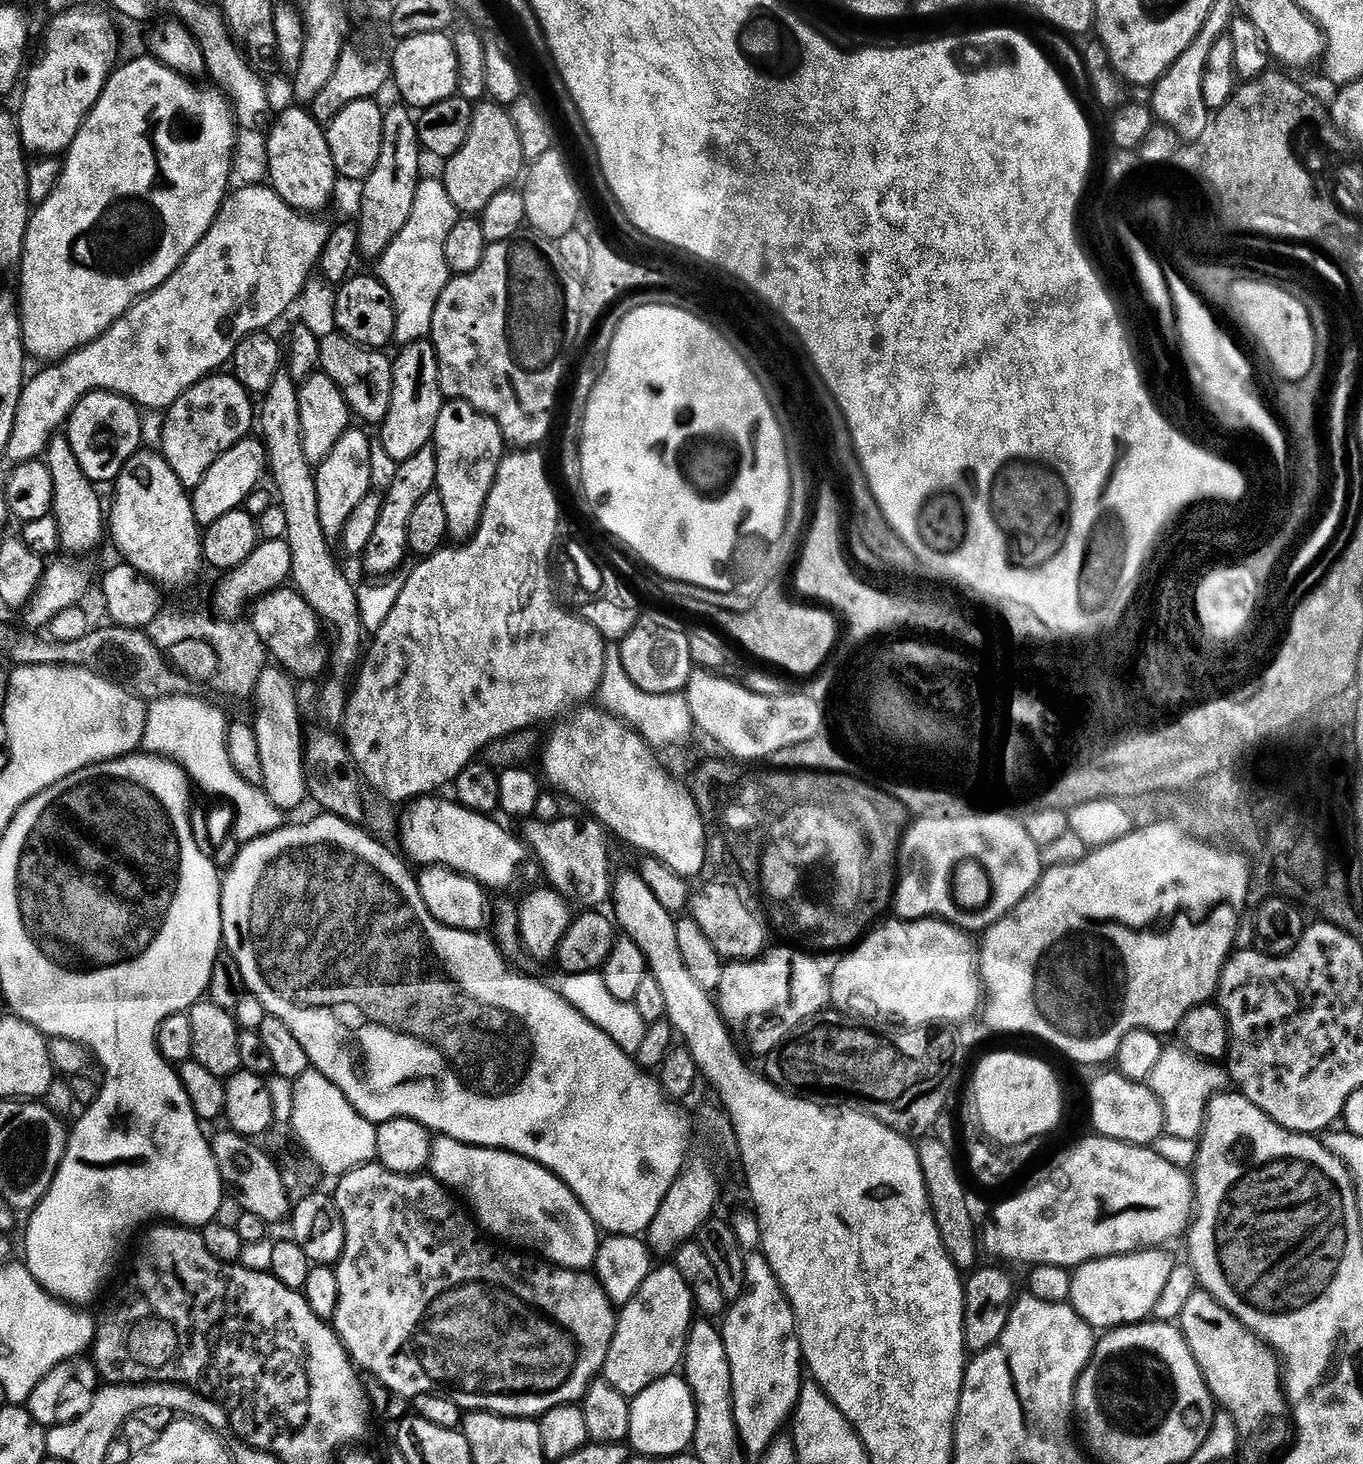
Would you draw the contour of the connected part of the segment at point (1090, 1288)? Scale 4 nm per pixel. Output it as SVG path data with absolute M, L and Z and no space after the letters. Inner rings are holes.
M1141 1250L1081 1264L1071 1273L1070 1306L1096 1330L1143 1324L1160 1304L1172 1280L1172 1260L1164 1250Z

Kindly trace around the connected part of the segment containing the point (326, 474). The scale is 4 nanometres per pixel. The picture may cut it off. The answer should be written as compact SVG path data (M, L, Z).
M357 426L349 427L342 438L335 443L334 450L323 463L317 465L315 490L318 496L318 514L325 533L332 536L341 535L342 529L349 520L356 506L365 500L373 489L370 472L370 441Z

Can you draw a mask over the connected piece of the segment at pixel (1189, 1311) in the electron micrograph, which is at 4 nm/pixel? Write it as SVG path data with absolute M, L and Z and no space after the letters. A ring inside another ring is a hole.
M1196 1290L1185 1302L1178 1324L1198 1366L1204 1364L1202 1374L1208 1372L1206 1382L1212 1380L1209 1390L1216 1388L1212 1399L1220 1396L1216 1403L1224 1400L1219 1407L1228 1404L1224 1412L1232 1408L1230 1412L1240 1416L1240 1424L1244 1424L1244 1412L1248 1412L1248 1428L1256 1428L1256 1420L1264 1420L1268 1408L1272 1408L1272 1380L1282 1380L1275 1353L1203 1290Z

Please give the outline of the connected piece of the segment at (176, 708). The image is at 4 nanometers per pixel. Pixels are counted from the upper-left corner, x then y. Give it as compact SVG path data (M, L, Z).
M186 695L168 696L149 703L141 747L151 755L161 755L179 764L199 791L202 789L226 799L224 801L231 806L235 814L235 833L241 832L247 839L277 833L286 820L286 814L274 806L263 788L246 782L230 762L229 719L218 707L200 698Z

